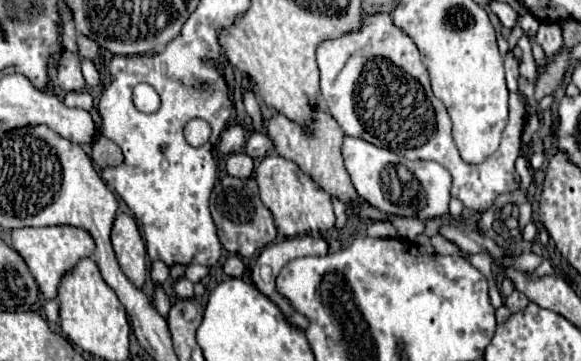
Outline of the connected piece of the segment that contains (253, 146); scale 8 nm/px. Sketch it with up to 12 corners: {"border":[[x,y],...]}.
{"border":[[251,133],[245,153],[261,159],[275,151],[275,143],[265,133]]}

